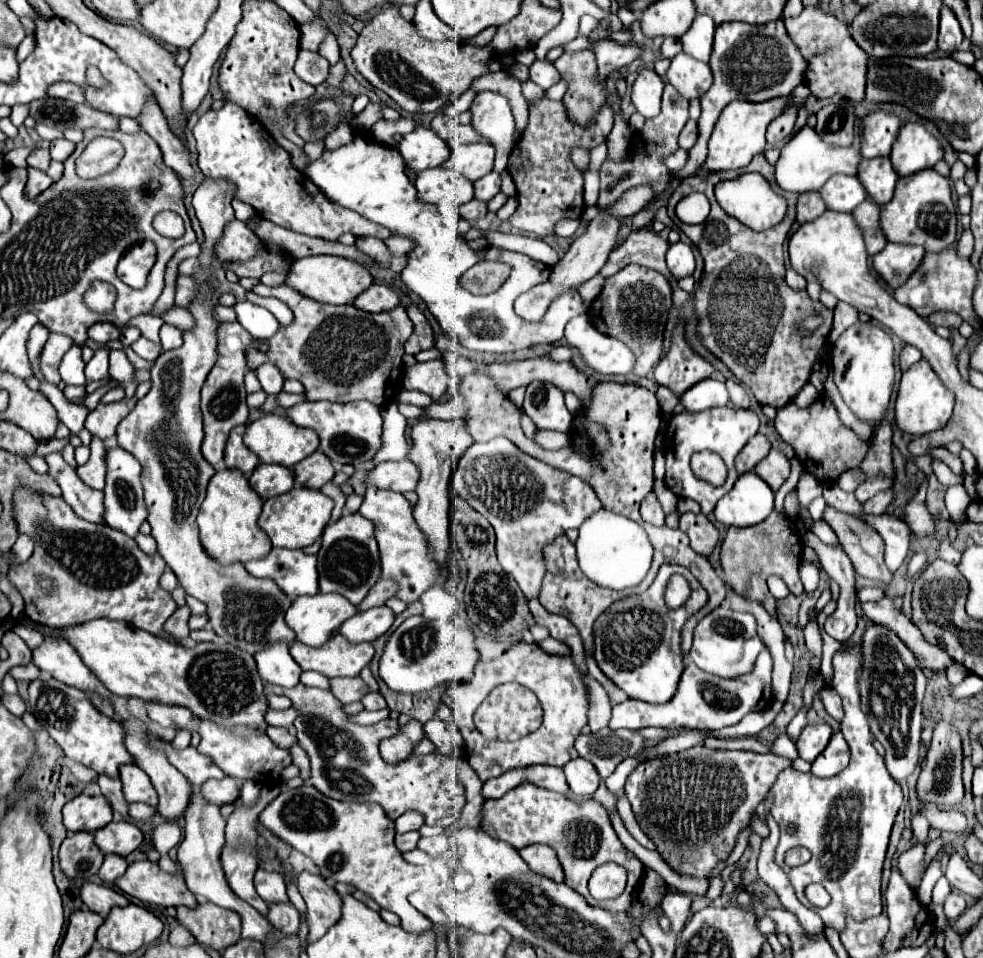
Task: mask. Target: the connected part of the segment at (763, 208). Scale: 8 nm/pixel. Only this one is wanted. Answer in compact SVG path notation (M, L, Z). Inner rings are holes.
M756 172L744 173L740 178L736 178L736 180L718 184L716 186L716 198L718 198L718 204L730 216L742 220L746 226L750 226L754 230L772 228L786 214L786 200L775 192L772 194L772 188L768 186L768 182L760 174L756 174Z

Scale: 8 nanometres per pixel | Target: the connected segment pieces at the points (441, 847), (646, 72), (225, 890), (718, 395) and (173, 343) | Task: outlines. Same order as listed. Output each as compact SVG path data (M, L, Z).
M444 834L432 836L432 838L420 838L418 848L428 852L430 856L440 856L440 854L444 854L448 850L448 840L446 840Z
M642 68L632 86L632 102L644 118L654 118L660 112L660 98L664 90L664 80L652 70Z
M194 792L190 808L184 814L184 820L186 820L186 826L184 826L184 840L178 846L178 864L184 872L184 880L186 880L188 888L198 896L206 896L210 902L214 902L222 908L230 908L230 910L238 912L242 918L242 936L244 938L254 938L254 940L266 942L272 932L268 920L256 908L252 908L242 898L238 898L224 878L224 872L220 866L220 852L224 846L226 820L220 814L220 806L210 804L208 800L202 798L200 792Z
M716 378L700 380L680 396L680 404L684 406L686 412L702 412L708 408L726 406L728 402L730 402L730 396L724 382Z
M164 324L160 328L160 340L162 340L164 350L174 350L182 344L182 330L178 330L172 324Z

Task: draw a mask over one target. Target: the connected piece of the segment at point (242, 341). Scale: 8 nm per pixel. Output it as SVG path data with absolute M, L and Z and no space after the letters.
M224 322L218 326L218 358L202 388L202 416L204 416L202 454L212 466L216 464L220 466L222 462L228 432L238 424L246 424L248 420L246 390L244 390L244 374L248 366L244 350L250 344L250 340L252 336L238 322Z

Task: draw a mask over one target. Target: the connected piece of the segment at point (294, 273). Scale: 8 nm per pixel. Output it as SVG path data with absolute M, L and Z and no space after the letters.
M306 256L294 260L292 268L288 270L286 284L302 296L322 304L352 304L354 298L372 284L372 276L362 264L350 262L340 256Z

